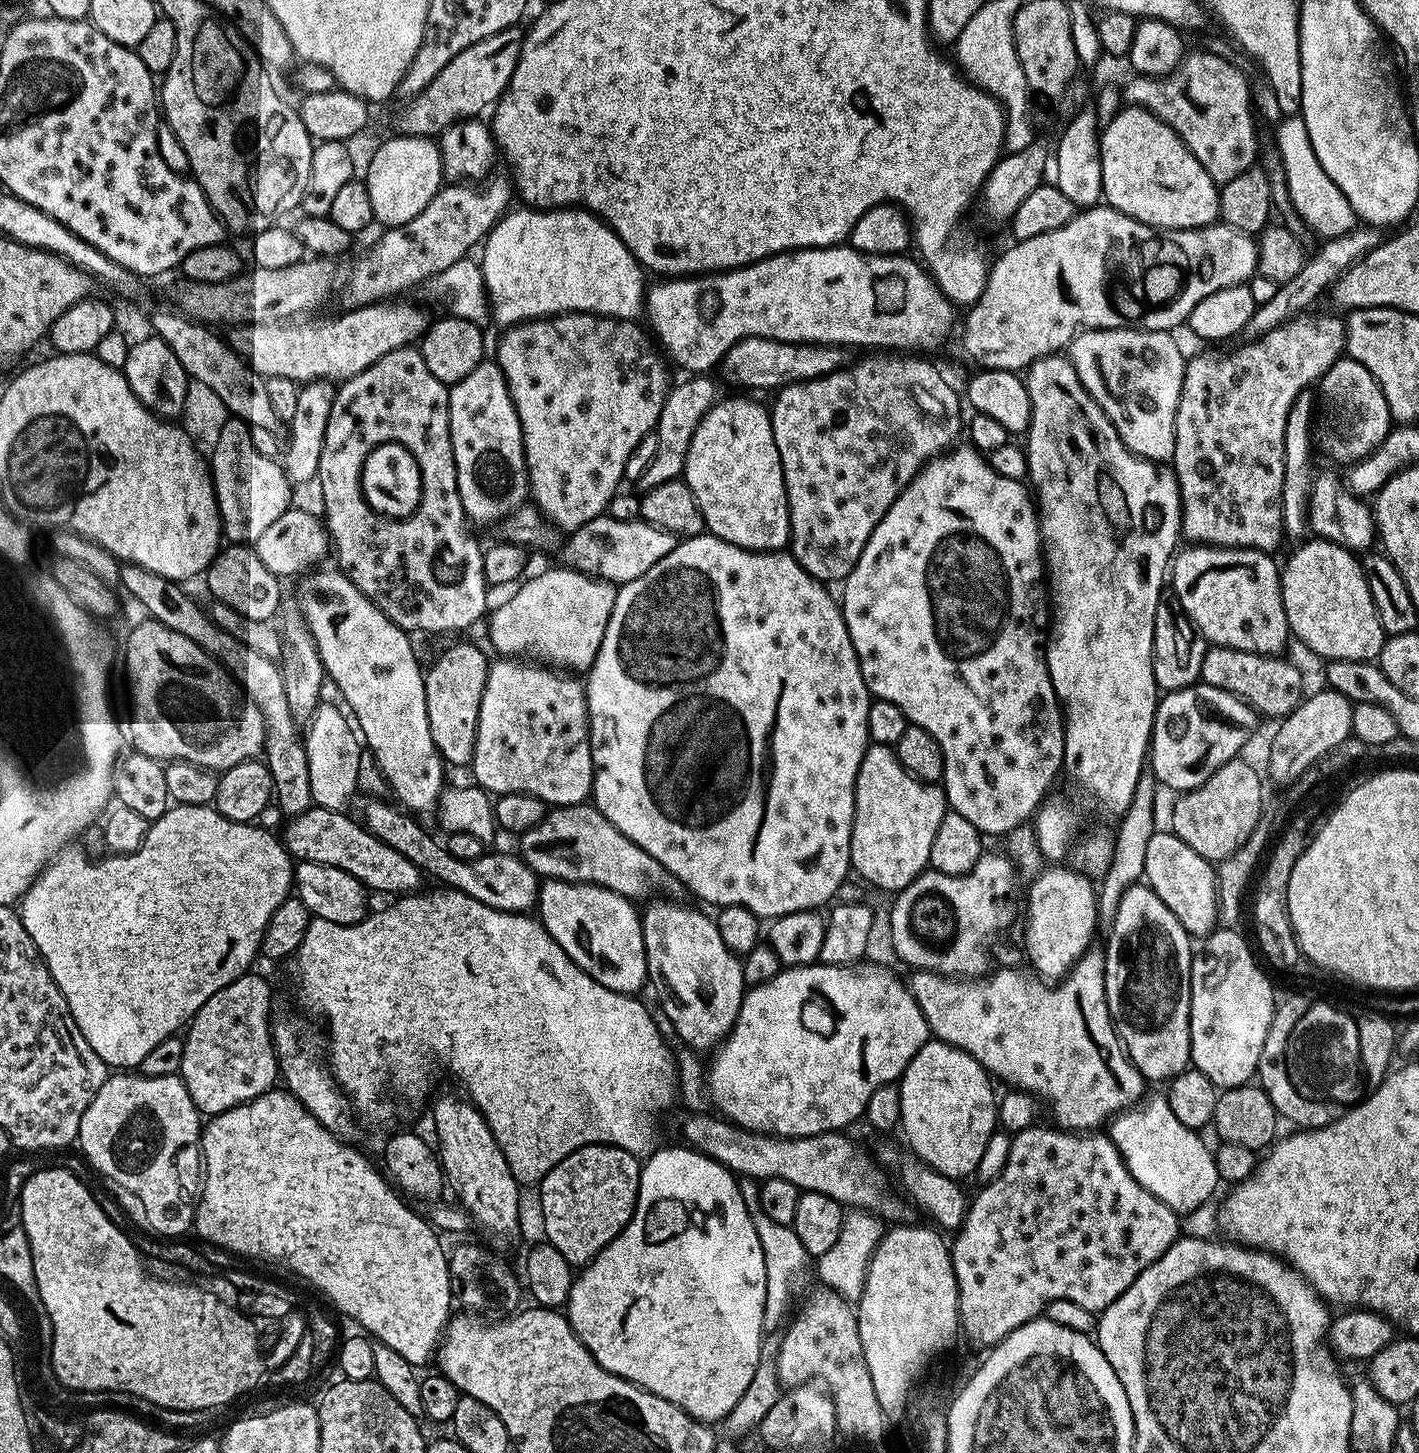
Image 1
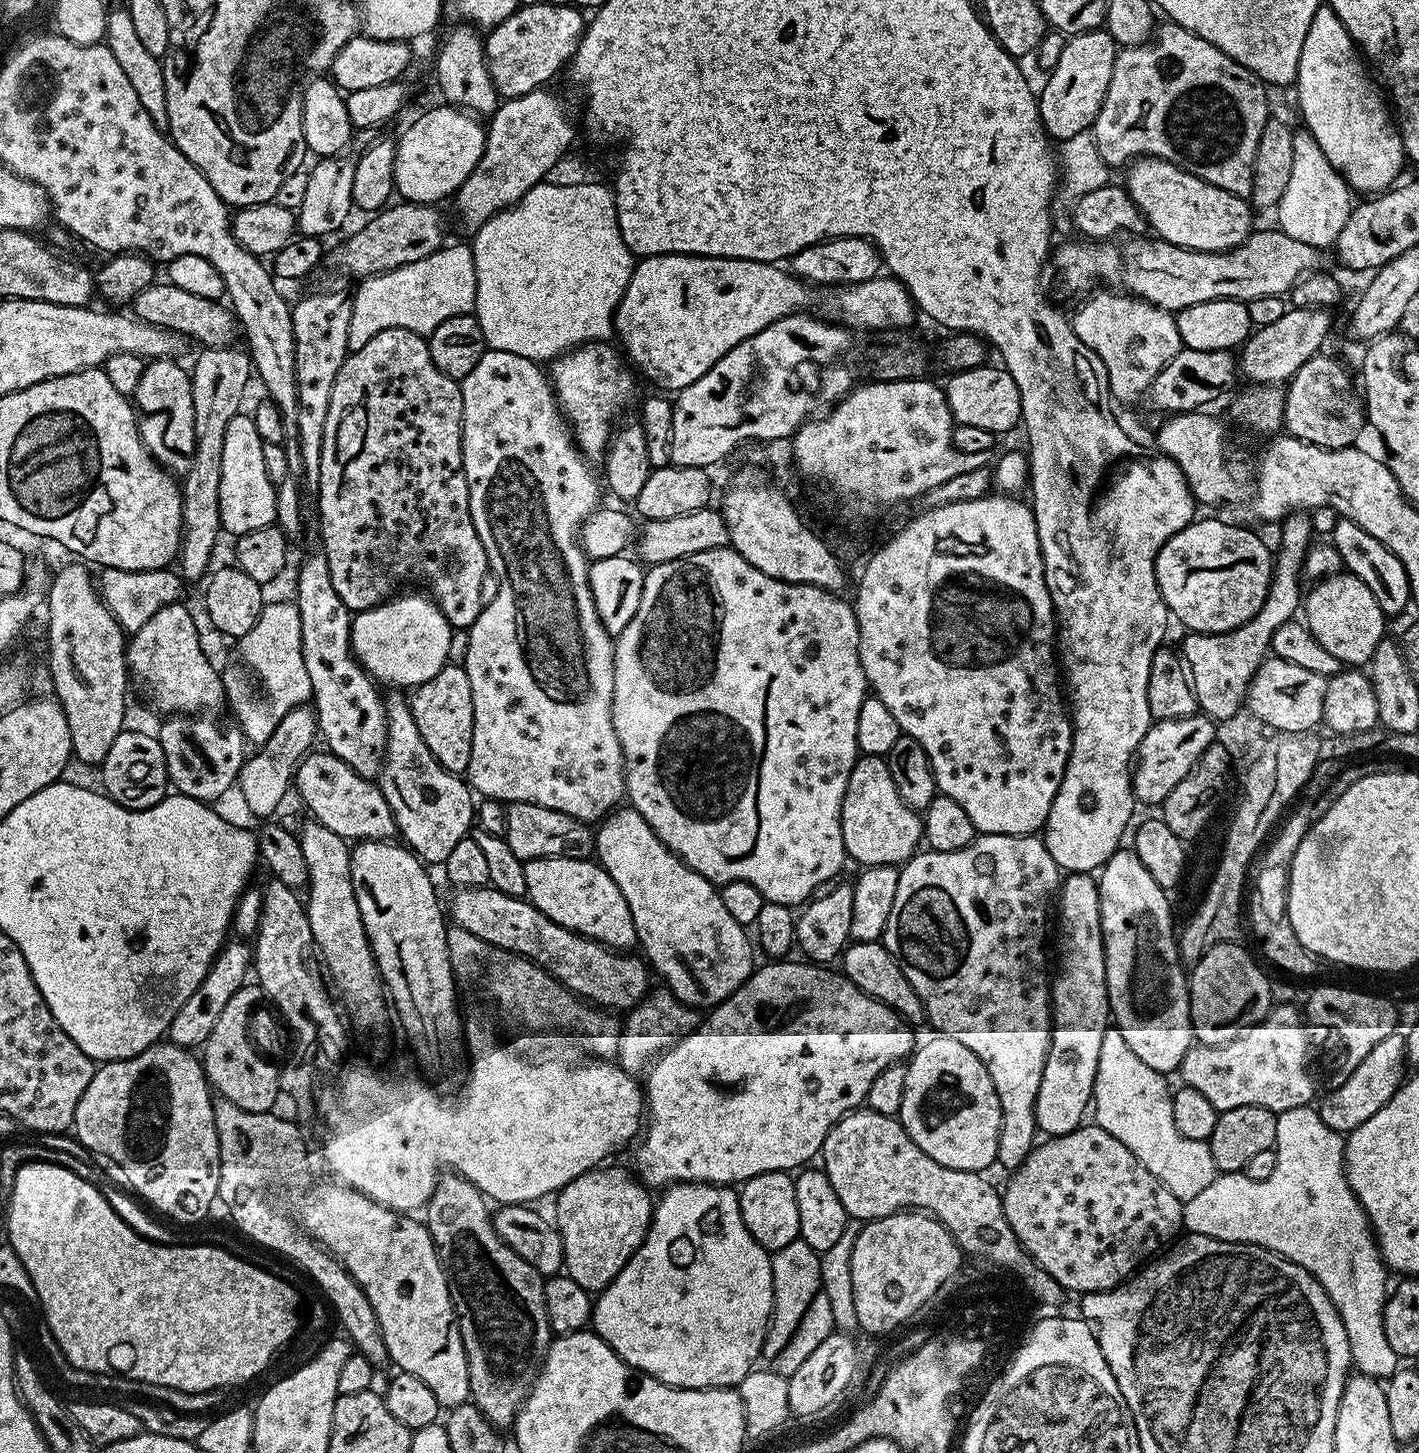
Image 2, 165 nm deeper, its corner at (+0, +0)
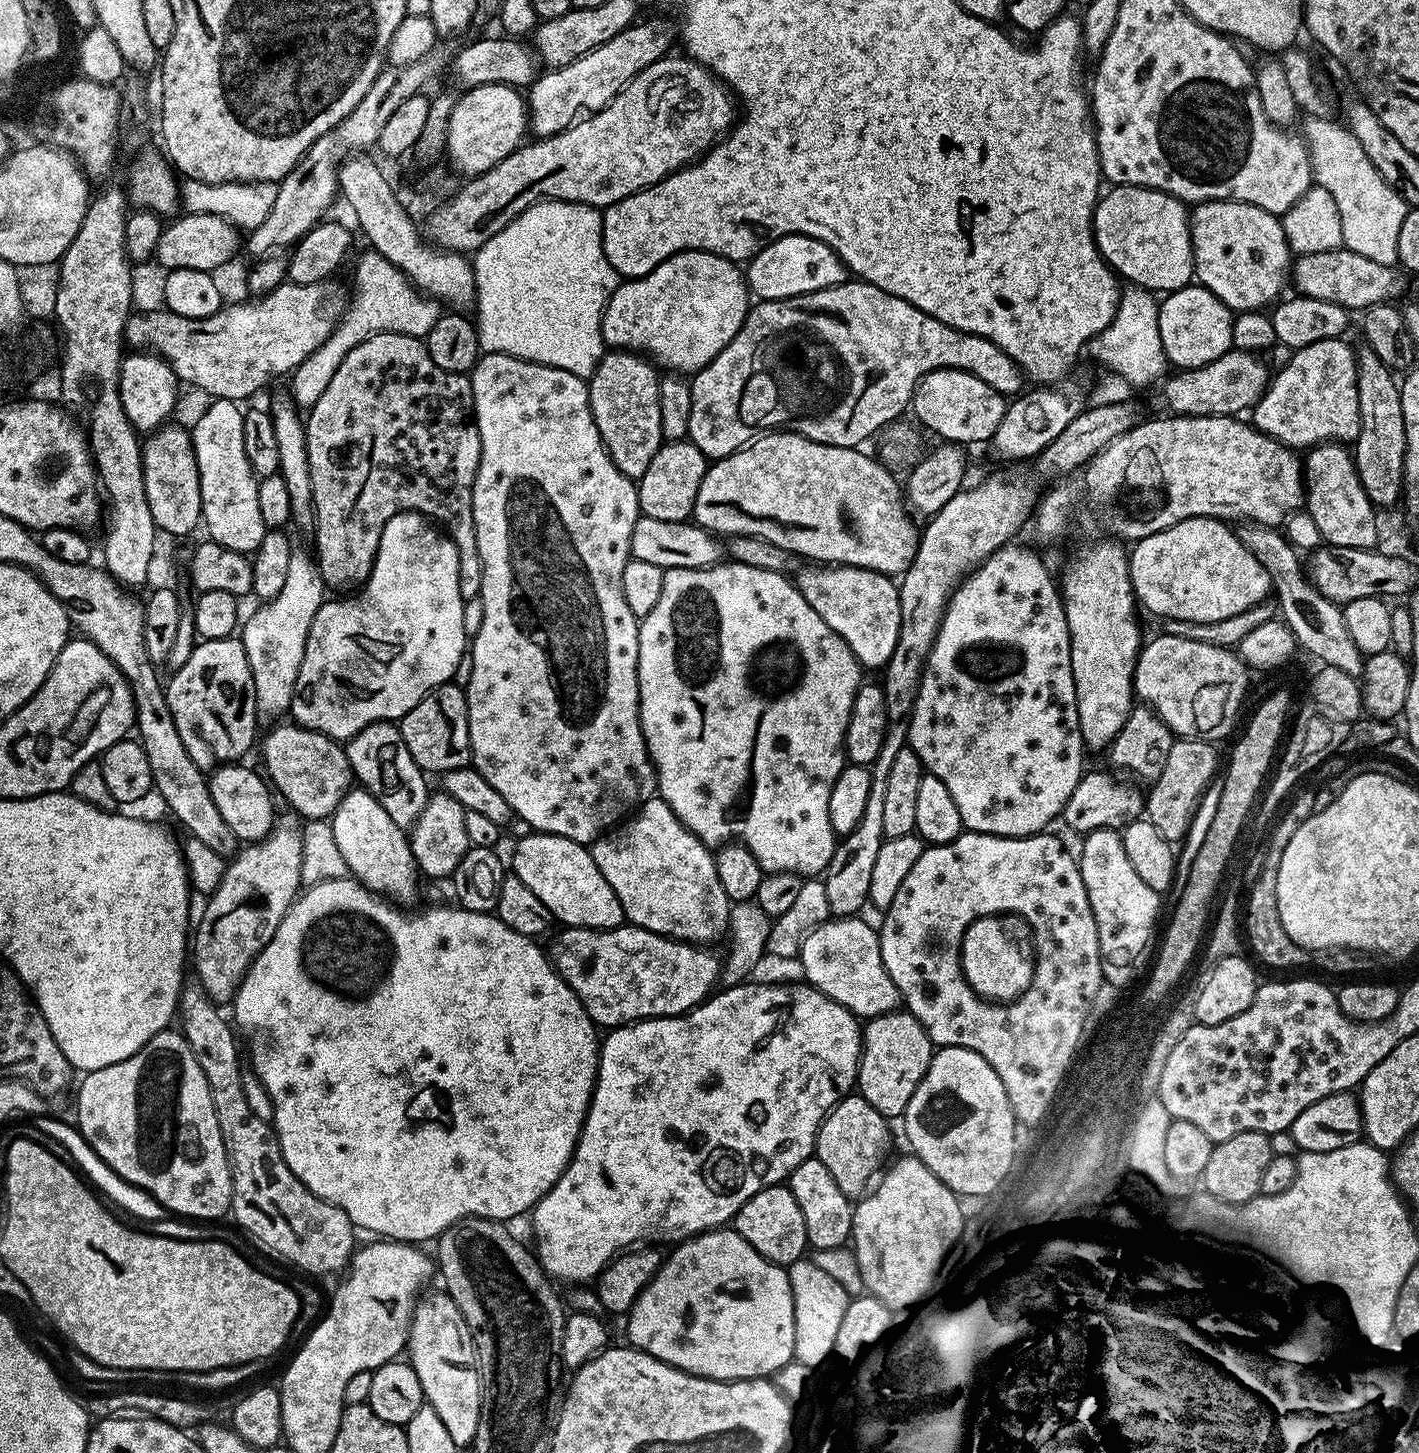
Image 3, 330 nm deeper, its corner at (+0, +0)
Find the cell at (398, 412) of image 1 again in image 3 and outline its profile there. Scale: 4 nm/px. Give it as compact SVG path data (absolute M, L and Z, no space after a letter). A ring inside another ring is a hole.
M397 332L374 334L370 338L366 338L366 342L354 346L354 350L350 350L350 354L346 354L346 358L342 358L342 366L338 366L338 370L334 370L334 378L330 378L330 386L326 386L326 390L322 390L322 398L318 398L316 405L307 413L304 433L310 458L310 482L316 511L314 559L320 577L324 580L325 589L332 591L333 588L336 591L333 593L336 594L355 593L366 583L369 574L372 573L372 567L378 554L378 542L382 539L382 530L386 526L386 522L390 522L394 518L394 514L399 512L419 512L421 516L427 516L429 520L439 525L454 542L454 546L458 550L458 582L462 598L465 602L472 602L479 597L482 586L482 562L476 541L472 491L474 490L474 478L478 474L482 442L478 434L476 417L472 411L472 382L465 373L442 370L442 366L438 366L434 362L434 358L430 358L427 343L423 339Z

